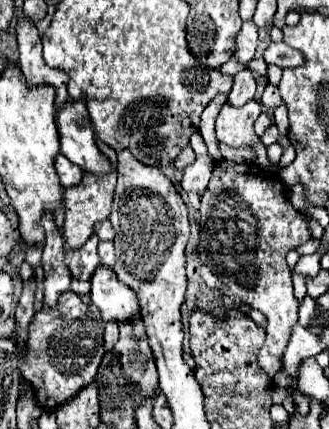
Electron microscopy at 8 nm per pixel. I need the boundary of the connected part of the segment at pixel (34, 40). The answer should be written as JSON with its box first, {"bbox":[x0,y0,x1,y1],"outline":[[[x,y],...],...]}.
{"bbox":[16,19,68,109],"outline":[[[16,19],[16,37],[18,37],[18,51],[20,51],[20,69],[30,81],[30,85],[40,85],[40,83],[50,83],[56,89],[56,109],[68,101],[68,75],[62,69],[48,67],[42,61],[42,43],[36,25],[28,19]]]}

